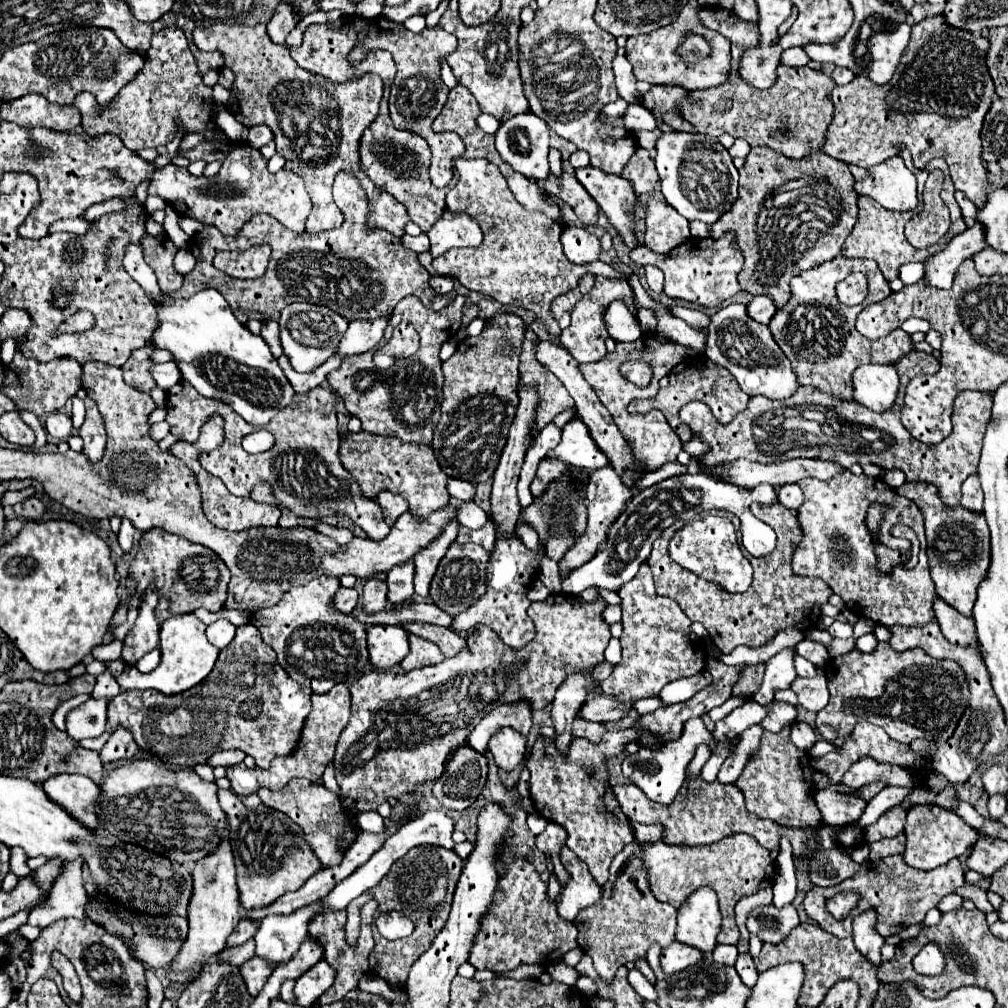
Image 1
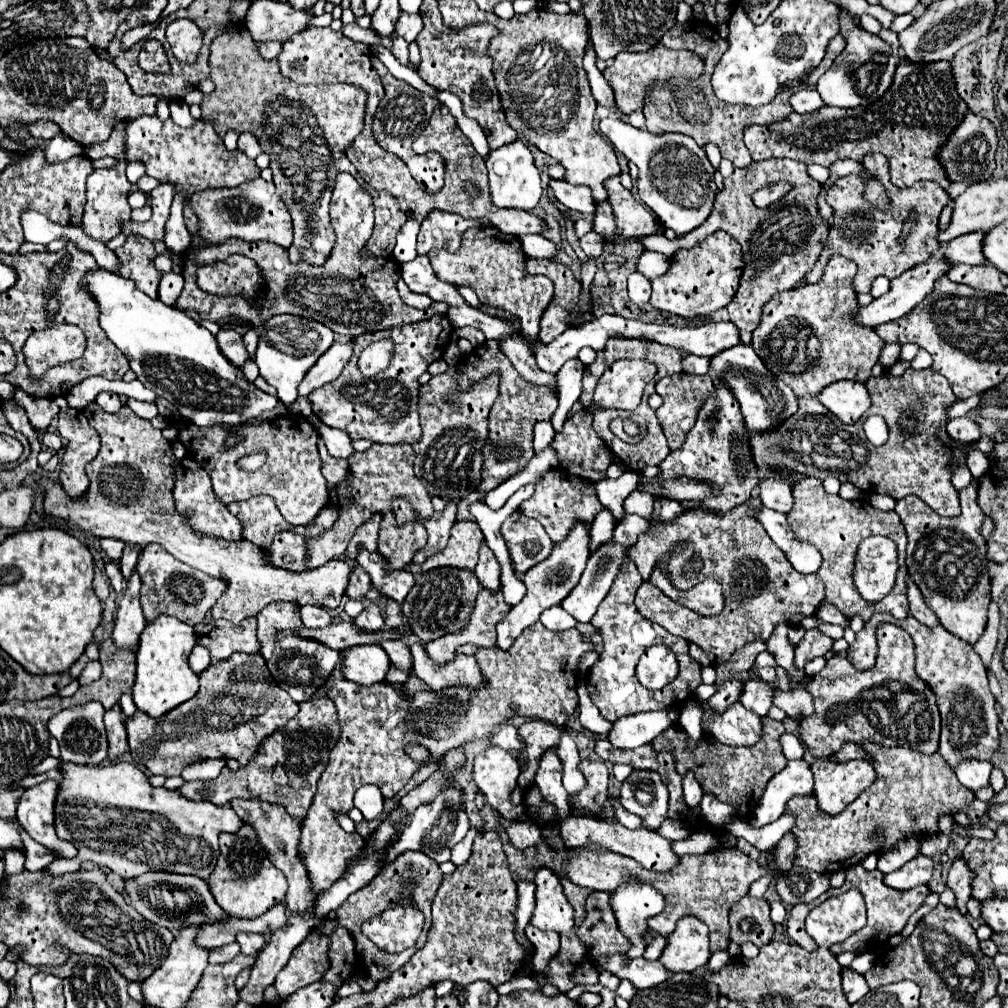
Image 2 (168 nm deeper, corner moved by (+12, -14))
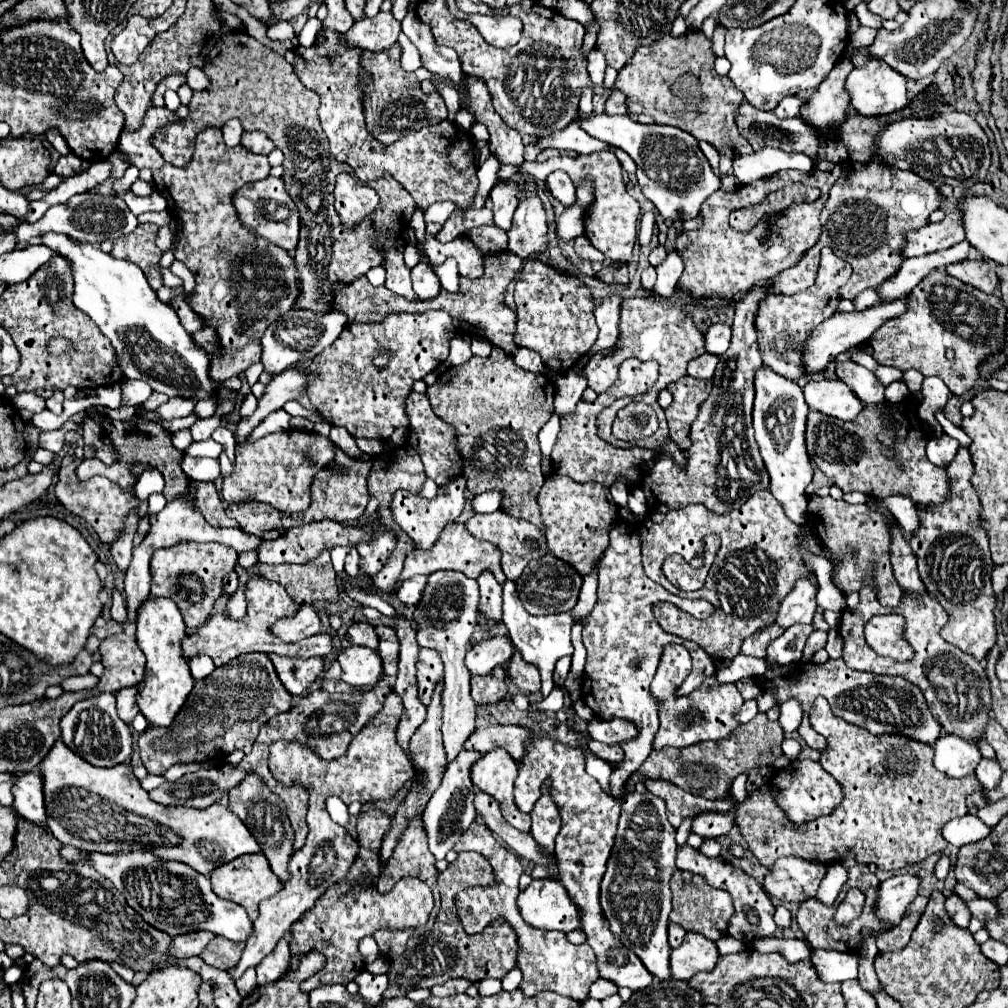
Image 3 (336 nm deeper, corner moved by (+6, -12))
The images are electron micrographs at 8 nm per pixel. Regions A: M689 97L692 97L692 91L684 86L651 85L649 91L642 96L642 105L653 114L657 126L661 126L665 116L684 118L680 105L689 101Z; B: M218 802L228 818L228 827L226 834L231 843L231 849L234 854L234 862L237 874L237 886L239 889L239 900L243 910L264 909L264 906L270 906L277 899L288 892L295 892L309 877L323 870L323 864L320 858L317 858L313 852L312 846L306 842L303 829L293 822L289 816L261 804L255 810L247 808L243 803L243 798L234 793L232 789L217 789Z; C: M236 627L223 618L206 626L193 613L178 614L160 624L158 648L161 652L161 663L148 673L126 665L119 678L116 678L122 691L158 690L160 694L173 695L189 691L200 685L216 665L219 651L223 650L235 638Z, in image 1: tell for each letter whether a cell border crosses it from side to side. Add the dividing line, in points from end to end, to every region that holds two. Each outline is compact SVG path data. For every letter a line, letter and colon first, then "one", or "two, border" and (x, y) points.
A: one
B: one
C: two, border (206, 626), (206, 637), (220, 649)

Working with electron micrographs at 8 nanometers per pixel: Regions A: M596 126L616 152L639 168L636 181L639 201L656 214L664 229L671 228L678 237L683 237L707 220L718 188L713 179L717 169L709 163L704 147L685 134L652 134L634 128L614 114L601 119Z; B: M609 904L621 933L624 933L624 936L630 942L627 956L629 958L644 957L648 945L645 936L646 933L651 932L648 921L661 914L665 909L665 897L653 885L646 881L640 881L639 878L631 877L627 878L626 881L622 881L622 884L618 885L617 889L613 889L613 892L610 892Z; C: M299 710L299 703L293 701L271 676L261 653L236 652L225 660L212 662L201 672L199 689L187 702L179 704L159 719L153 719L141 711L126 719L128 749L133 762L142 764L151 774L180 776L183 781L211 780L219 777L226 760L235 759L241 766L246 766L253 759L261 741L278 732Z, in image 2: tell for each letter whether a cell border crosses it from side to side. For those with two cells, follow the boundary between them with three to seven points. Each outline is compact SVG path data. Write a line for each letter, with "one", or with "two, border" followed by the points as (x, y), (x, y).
A: one
B: one
C: two, border (225, 760), (223, 758), (199, 759), (189, 763), (180, 772), (180, 775)

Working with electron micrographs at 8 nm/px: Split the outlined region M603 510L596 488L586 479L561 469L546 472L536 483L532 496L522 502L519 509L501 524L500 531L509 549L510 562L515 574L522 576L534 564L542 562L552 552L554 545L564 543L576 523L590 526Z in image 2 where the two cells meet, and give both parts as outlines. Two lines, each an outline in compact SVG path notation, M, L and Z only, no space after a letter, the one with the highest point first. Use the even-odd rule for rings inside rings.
M561 469L546 472L536 483L533 495L519 506L522 515L540 522L553 545L564 543L576 523L582 523L583 526L592 525L601 510L603 505L597 498L593 484L588 484L586 479L574 473L562 472Z
M516 510L500 527L515 574L522 576L534 564L542 562L553 550L553 541L539 521Z

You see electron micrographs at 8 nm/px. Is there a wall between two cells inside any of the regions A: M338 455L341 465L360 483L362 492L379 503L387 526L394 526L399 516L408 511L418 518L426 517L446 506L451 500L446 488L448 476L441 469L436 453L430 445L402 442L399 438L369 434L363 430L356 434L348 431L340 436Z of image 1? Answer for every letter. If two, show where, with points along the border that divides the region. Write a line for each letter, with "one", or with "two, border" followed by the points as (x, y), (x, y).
A: two, border (376, 498), (383, 489), (390, 489), (404, 498), (408, 503), (408, 510)

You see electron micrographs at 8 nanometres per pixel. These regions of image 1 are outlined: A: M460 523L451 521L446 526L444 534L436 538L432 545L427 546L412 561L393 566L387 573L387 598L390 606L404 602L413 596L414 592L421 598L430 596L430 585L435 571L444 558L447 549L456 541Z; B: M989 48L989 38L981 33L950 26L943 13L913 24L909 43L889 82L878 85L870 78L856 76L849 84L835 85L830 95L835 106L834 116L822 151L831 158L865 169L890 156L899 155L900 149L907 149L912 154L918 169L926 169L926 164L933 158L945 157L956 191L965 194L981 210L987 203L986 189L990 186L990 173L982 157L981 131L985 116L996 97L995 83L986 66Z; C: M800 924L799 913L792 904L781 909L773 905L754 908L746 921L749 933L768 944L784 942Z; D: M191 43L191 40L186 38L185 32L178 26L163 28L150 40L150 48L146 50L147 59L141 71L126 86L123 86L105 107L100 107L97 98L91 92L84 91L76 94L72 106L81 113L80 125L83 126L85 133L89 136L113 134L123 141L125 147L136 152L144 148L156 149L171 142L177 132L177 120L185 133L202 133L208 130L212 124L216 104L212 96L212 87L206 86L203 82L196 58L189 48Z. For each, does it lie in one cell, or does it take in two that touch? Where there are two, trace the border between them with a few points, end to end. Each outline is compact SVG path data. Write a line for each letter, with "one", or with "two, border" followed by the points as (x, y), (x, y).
A: two, border (413, 561), (414, 576), (414, 591)
B: one
C: one
D: one

